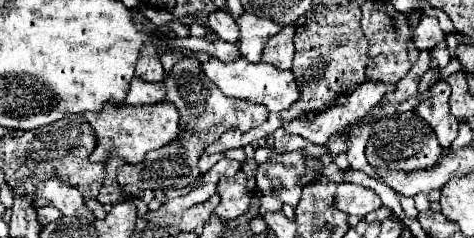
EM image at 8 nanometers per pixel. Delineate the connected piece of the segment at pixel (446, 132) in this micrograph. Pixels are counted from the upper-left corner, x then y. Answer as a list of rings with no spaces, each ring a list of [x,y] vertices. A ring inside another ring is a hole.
[[[440,79],[430,87],[428,99],[422,101],[414,111],[434,129],[442,147],[450,147],[450,143],[458,135],[458,121],[454,119],[454,115],[450,115],[448,99],[450,99],[450,85],[444,79]]]

